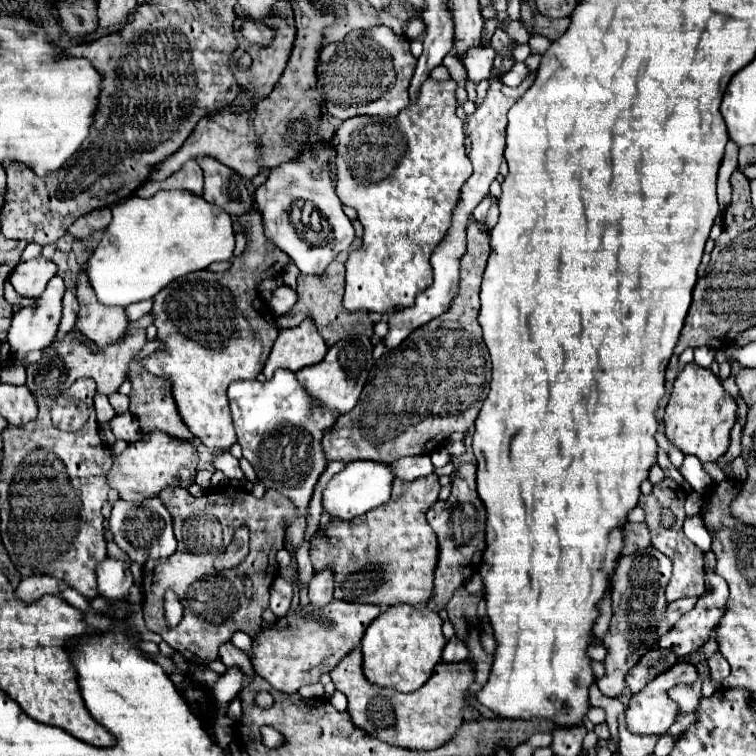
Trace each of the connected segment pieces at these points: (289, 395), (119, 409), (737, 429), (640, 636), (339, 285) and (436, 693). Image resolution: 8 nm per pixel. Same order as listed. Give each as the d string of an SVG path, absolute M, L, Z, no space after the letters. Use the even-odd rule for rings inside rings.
M278 369L274 377L264 383L234 381L228 387L228 399L234 417L234 429L238 435L238 443L242 445L244 457L250 461L266 489L278 489L278 493L290 497L290 501L294 501L294 507L298 509L298 517L286 529L286 539L288 535L300 537L298 541L288 539L292 560L289 566L279 569L281 577L291 582L297 574L293 566L296 564L296 553L306 531L306 509L312 499L318 477L328 467L328 461L322 453L322 437L326 435L326 429L334 427L338 413L322 409L320 401L314 401L310 393L302 389L296 375L286 369Z
M112 393L108 399L110 399L110 405L114 407L116 413L126 413L126 411L128 411L128 397L126 397L126 395Z
M734 425L730 432L730 447L728 451L717 461L717 465L720 469L726 466L727 463L732 462L735 458L741 454L741 425Z
M654 547L636 551L634 555L620 557L610 577L612 583L612 621L604 637L606 647L606 675L598 679L598 687L606 697L618 697L626 689L626 673L638 663L638 659L650 651L656 643L656 621L666 611L664 587L672 575L672 561Z
M356 237L350 245L350 249L338 253L338 257L326 267L326 271L322 275L300 275L298 277L298 303L294 305L294 309L290 309L290 313L282 315L276 319L276 325L278 329L286 329L286 327L296 327L302 323L302 319L310 317L314 319L316 327L318 327L318 333L324 337L326 345L332 347L334 343L338 343L340 339L344 339L346 335L352 335L352 333L364 333L364 335L370 335L374 333L374 321L370 319L370 313L368 315L354 315L350 311L346 311L342 307L342 295L344 295L344 263L350 255L352 249L358 249L360 247L360 239Z
M354 649L338 663L338 667L334 667L330 671L330 677L336 685L336 689L348 697L348 711L350 711L350 717L356 727L372 733L374 737L378 737L390 745L398 745L398 747L406 747L406 749L434 749L434 747L450 741L450 737L454 737L454 733L468 721L468 717L466 717L468 685L474 683L476 669L474 669L474 663L468 659L462 663L438 663L434 667L434 677L430 677L430 681L422 689L418 689L414 693L398 693L396 689L392 689L392 693L390 693L390 689L378 687L378 685L366 681L364 673L362 673L362 651ZM384 693L390 693L390 697L386 697L386 705L390 705L390 717L386 717L386 713L378 713L378 703L384 703Z

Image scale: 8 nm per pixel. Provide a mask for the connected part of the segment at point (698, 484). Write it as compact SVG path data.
M686 455L684 463L680 465L678 471L694 487L696 493L706 493L708 487L712 485L710 475L702 469L702 463L696 456Z

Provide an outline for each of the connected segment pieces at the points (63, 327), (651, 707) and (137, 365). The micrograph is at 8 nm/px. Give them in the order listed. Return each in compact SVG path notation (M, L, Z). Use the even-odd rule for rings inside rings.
M66 289L62 299L63 310L62 319L60 321L57 340L62 339L62 336L72 328L74 328L75 320L79 311L79 304L75 292L71 289Z
M678 661L672 669L668 669L666 673L658 675L654 681L650 681L650 685L644 691L632 695L632 699L630 699L630 705L626 709L628 731L636 733L636 735L662 735L662 733L666 733L666 729L674 723L674 717L678 713L678 705L668 697L668 691L678 683L694 683L696 679L698 679L696 667L690 663Z
M155 338L152 341L147 341L141 351L139 358L133 360L128 366L127 379L132 383L132 391L130 391L130 413L138 419L140 429L142 431L152 431L152 429L160 429L172 437L180 437L180 439L192 439L192 433L186 429L174 397L172 397L172 389L170 389L170 381L164 381L162 377L156 377L146 370L142 370L142 360L151 355L162 346L161 341Z

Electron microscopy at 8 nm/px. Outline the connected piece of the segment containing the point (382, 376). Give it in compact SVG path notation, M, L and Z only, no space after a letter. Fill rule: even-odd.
M470 217L468 251L460 263L460 289L450 309L444 315L436 317L434 321L422 325L398 349L384 353L374 363L376 369L374 367L370 369L370 375L358 405L350 413L340 417L344 419L344 423L346 419L350 419L350 437L344 439L342 445L336 445L340 441L338 433L330 433L324 437L324 453L328 461L392 463L406 455L430 455L432 451L436 451L448 441L450 433L454 431L468 433L468 429L474 425L480 413L480 407L490 391L490 371L492 371L488 349L482 341L482 329L478 323L478 309L480 309L478 291L480 291L482 273L486 269L486 261L490 255L490 245L488 245L488 233L482 233L478 225L480 223L474 217Z

